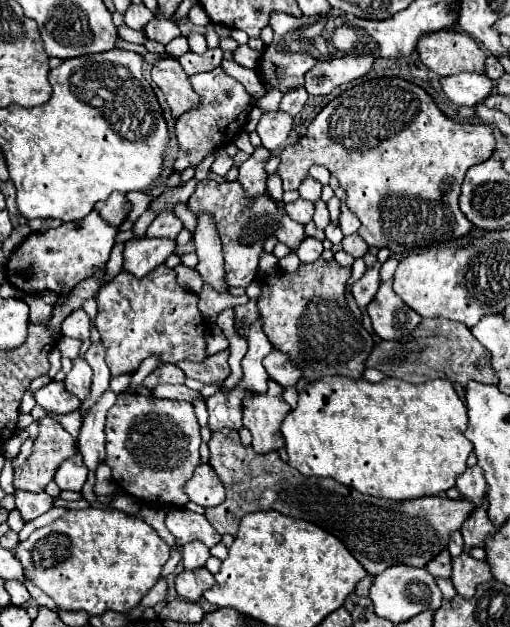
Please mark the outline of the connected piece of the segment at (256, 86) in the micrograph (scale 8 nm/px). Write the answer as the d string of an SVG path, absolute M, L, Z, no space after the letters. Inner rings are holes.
M223 59L223 61L221 61L221 67L223 67L223 71L225 71L229 77L233 77L233 79L239 81L241 85L245 85L251 95L257 95L257 97L263 97L263 95L265 95L263 83L261 83L261 79L259 79L259 75L257 75L255 69L247 69L247 67L235 63L233 59Z

